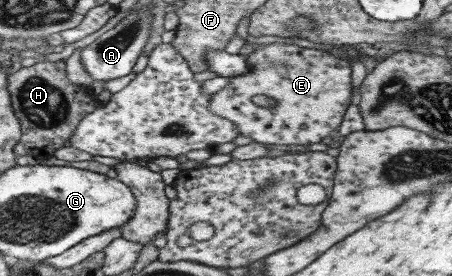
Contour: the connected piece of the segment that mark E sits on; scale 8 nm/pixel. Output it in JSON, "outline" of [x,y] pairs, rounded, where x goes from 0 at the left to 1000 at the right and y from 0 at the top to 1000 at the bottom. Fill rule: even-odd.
{"outline":[[[606,152],[584,159],[577,174],[564,174],[560,188],[546,196],[544,228],[549,228],[549,261],[520,279],[511,275],[504,312],[469,337],[465,370],[460,370],[462,406],[522,449],[527,486],[551,493],[562,514],[588,525],[664,522],[664,529],[673,529],[673,522],[699,522],[717,493],[726,493],[735,471],[746,471],[763,399],[779,362],[774,232],[765,217],[717,181],[664,174],[664,167],[633,159],[633,152]],[[571,341],[602,355],[613,366],[613,377],[602,391],[577,391],[562,380],[553,355],[571,348]]]}

